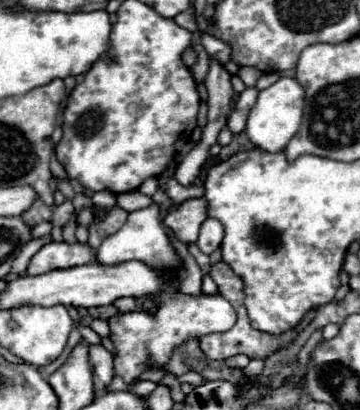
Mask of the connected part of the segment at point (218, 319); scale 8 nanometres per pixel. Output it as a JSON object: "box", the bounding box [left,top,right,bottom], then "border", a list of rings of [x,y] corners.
{"box":[108,293,234,385],"border":[[[164,293],[164,307],[160,307],[154,315],[132,311],[124,315],[118,313],[108,319],[110,341],[116,347],[114,373],[128,385],[134,385],[134,381],[138,381],[140,375],[150,369],[150,361],[154,361],[158,367],[164,367],[182,343],[190,339],[202,339],[202,335],[228,331],[234,327],[234,323],[234,307],[222,295],[190,297],[182,293]]]}

